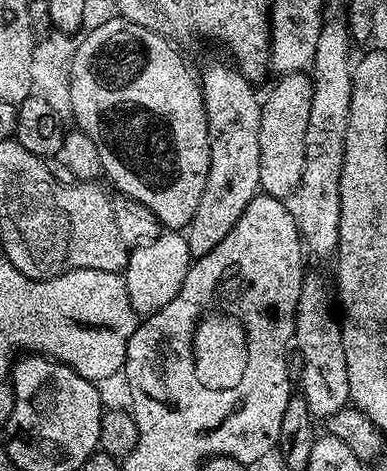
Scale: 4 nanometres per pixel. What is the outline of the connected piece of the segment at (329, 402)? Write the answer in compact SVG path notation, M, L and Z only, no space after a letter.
M308 271L303 277L301 298L295 311L294 347L299 347L299 360L303 369L297 372L297 380L303 383L301 394L307 399L312 417L326 418L337 410L348 407L351 399L351 378L345 366L343 329L340 321L331 313L331 292L317 273Z

